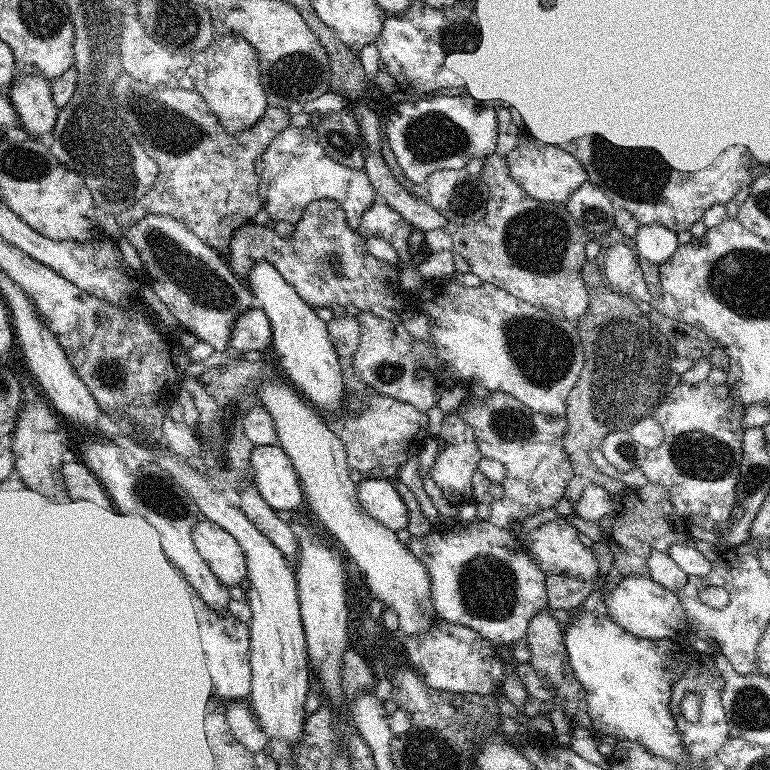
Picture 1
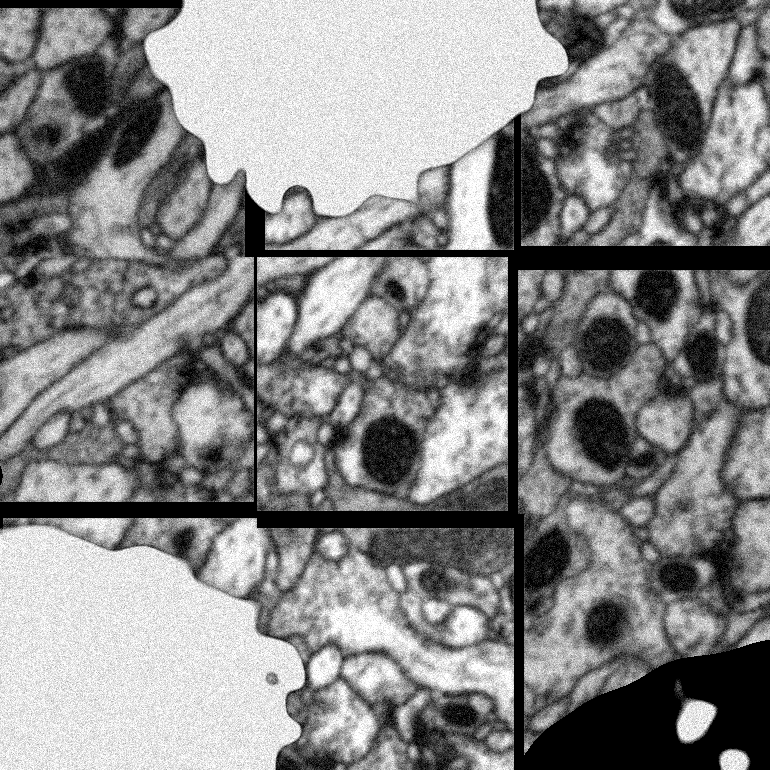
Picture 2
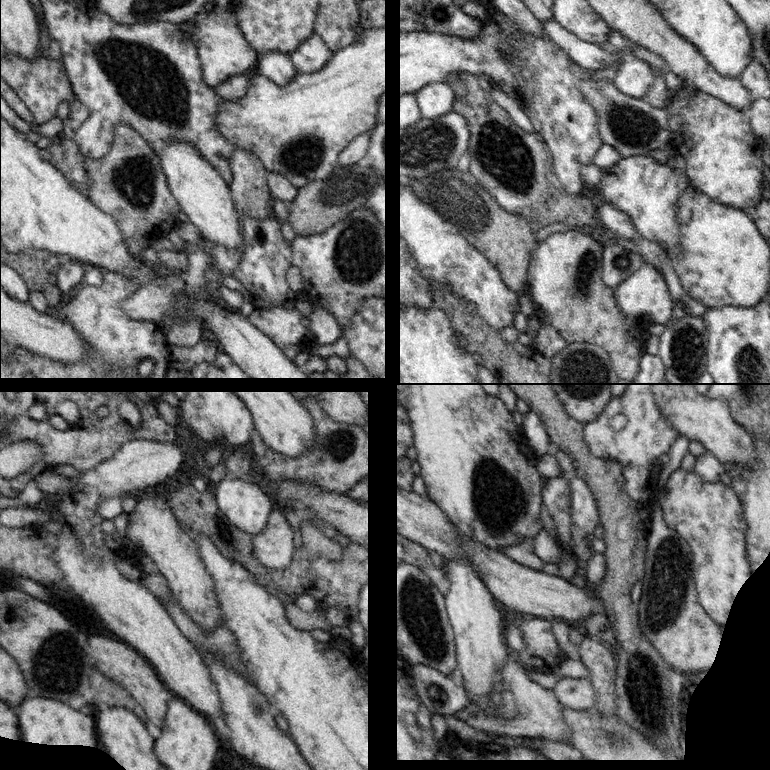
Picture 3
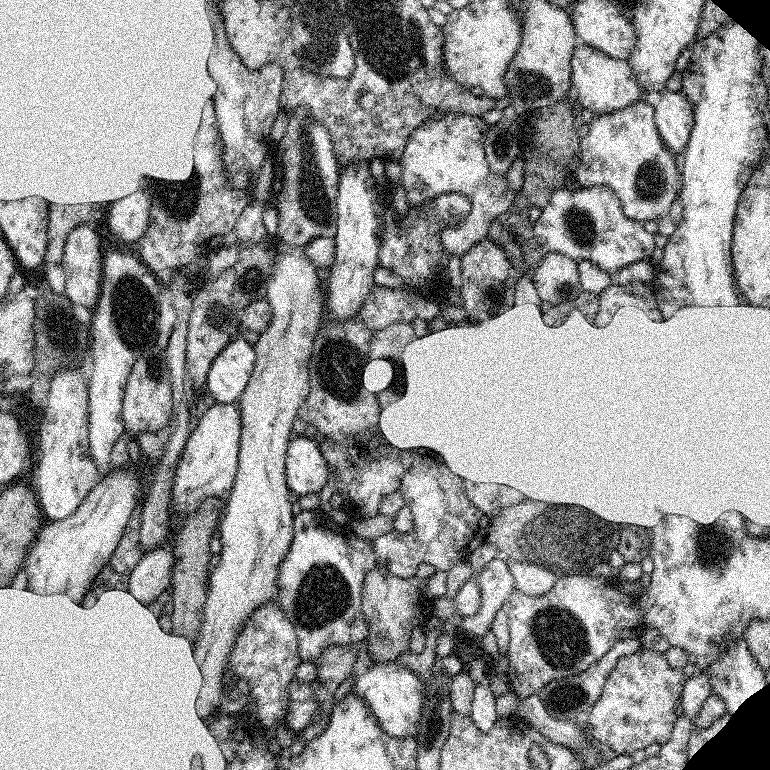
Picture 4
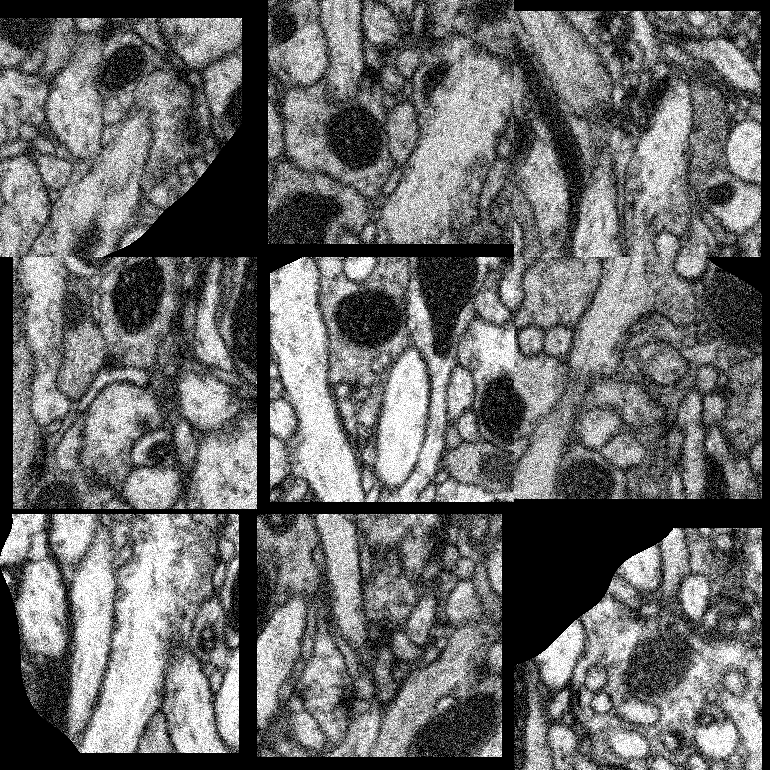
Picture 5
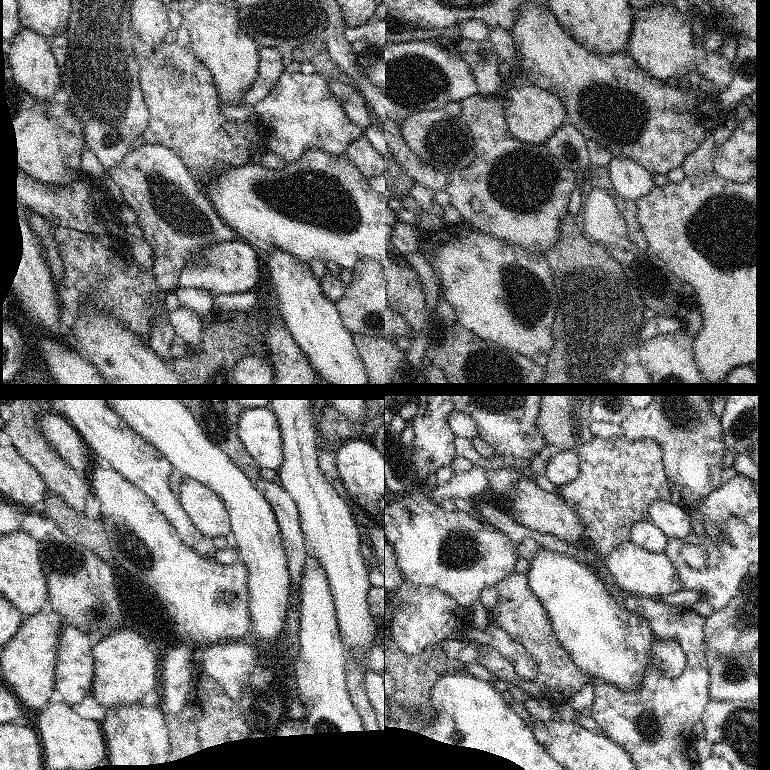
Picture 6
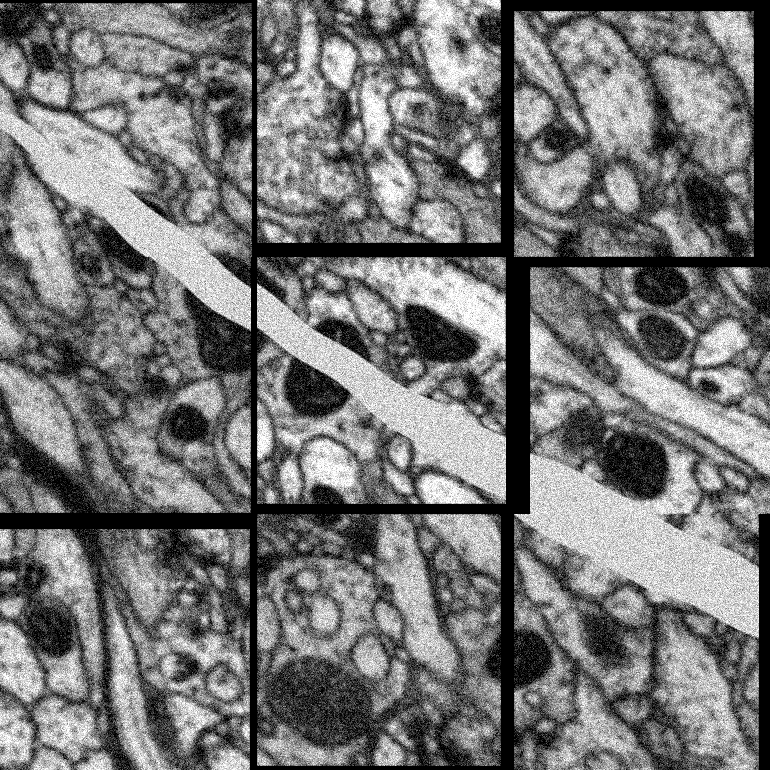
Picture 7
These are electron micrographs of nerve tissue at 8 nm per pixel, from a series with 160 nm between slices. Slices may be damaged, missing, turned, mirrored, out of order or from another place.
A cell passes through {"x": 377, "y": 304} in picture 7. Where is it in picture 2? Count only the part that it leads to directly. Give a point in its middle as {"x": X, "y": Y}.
{"x": 375, "y": 326}

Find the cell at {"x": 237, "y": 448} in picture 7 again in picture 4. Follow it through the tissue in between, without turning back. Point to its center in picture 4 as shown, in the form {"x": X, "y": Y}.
{"x": 231, "y": 371}

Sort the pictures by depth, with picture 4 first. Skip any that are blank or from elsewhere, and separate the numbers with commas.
4, 1, 6, 2, 3, 5, 7

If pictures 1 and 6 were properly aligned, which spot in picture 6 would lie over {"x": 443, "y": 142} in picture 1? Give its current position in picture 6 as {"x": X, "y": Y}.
{"x": 427, "y": 84}

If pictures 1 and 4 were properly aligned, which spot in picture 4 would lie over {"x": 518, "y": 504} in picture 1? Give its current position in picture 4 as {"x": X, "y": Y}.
{"x": 390, "y": 551}

